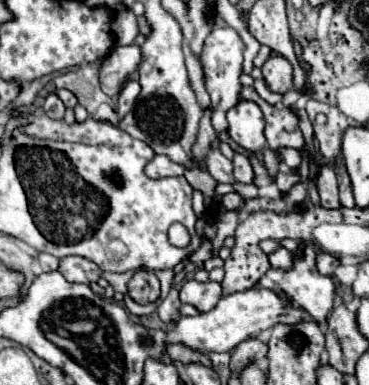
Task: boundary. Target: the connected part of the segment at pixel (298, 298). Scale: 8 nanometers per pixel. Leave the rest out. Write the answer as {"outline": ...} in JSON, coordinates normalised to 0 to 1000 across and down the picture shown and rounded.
{"outline":[[[824,642],[824,668],[818,673],[802,673],[791,699],[732,699],[721,709],[726,725],[743,730],[748,751],[775,761],[775,771],[786,771],[791,792],[813,797],[818,808],[829,808],[856,839],[878,839],[889,829],[889,813],[894,803],[905,797],[905,771],[911,771],[911,740],[900,730],[900,719],[883,719],[883,714],[867,714],[862,699],[856,699],[856,652],[851,642]]]}

